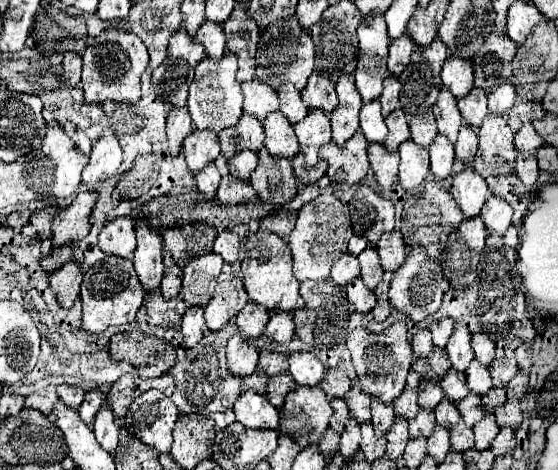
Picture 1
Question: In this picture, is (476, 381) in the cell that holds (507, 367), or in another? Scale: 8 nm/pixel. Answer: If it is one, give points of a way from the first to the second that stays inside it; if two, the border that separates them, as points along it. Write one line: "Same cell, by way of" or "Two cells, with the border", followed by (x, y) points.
Two cells, with the border (489, 367), (489, 373), (491, 374), (493, 387)

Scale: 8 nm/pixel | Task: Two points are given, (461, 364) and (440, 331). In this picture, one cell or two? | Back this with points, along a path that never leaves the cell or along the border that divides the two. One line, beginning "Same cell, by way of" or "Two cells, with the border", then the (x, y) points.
Two cells, with the border (445, 348), (447, 346), (447, 341), (449, 340), (450, 334), (453, 333), (453, 329), (455, 328), (456, 324)

